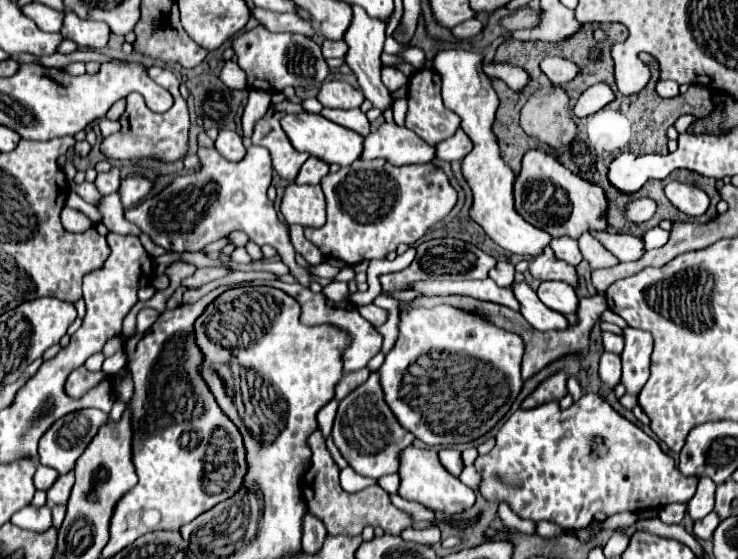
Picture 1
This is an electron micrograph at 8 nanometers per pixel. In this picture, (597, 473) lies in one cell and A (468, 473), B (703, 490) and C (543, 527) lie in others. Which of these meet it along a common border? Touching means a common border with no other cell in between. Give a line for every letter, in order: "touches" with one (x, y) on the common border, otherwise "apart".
A: touches (478, 475)
B: touches (695, 490)
C: touches (552, 522)

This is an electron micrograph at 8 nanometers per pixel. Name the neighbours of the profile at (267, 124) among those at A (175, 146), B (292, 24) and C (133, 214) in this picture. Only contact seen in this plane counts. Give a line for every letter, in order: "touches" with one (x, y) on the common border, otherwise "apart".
A: apart
B: apart
C: touches (269, 154)

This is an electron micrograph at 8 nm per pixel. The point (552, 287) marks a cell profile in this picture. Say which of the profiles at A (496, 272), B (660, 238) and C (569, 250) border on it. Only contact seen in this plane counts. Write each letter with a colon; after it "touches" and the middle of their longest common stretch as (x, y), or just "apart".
A: apart
B: apart
C: apart

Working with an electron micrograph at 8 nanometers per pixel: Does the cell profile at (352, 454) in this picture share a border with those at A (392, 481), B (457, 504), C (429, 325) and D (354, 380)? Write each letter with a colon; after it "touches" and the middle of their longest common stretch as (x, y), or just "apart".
A: touches (387, 474)
B: touches (399, 456)
C: touches (392, 410)
D: touches (355, 387)

